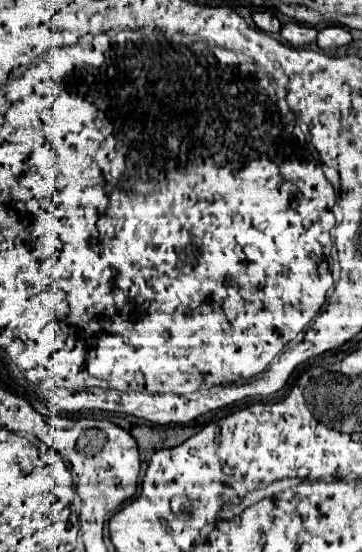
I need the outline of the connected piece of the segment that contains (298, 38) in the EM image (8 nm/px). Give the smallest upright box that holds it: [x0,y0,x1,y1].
[280,22,316,48]

